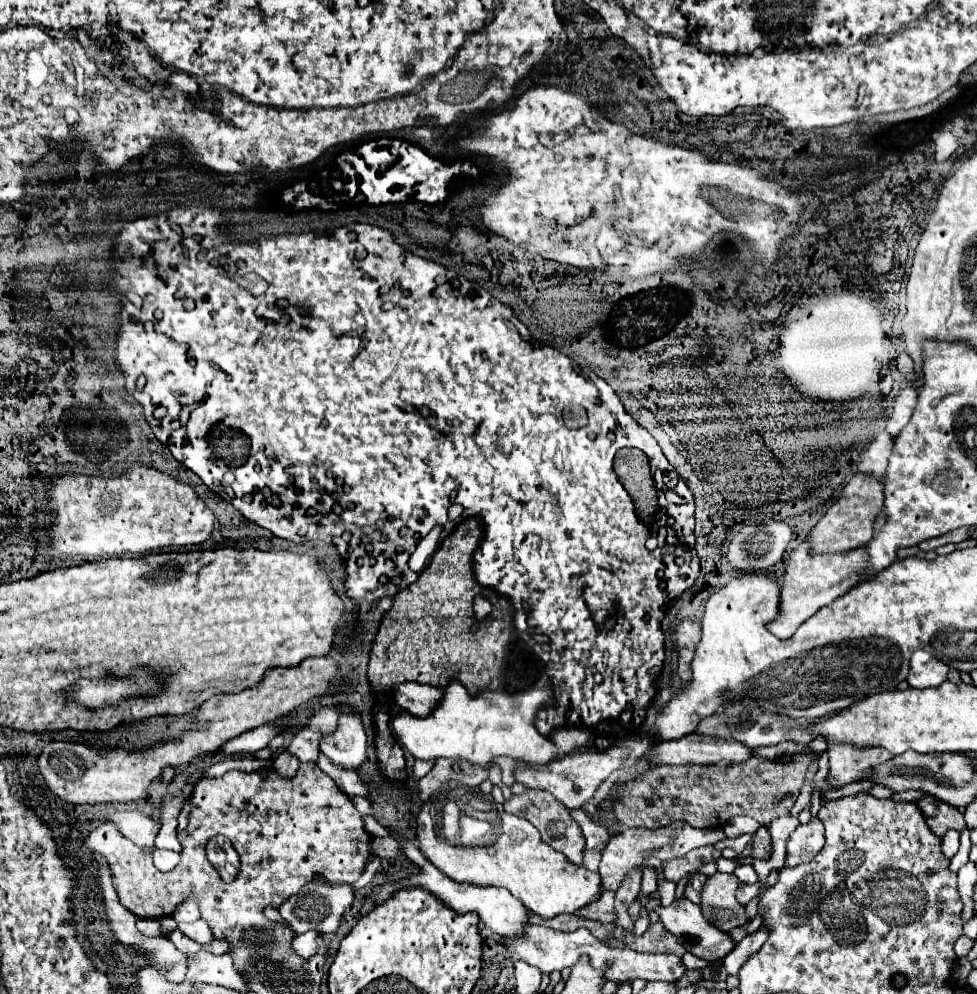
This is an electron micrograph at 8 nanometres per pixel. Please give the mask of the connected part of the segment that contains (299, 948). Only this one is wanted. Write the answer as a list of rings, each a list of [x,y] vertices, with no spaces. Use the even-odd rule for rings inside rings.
[[[310,931],[310,933],[304,933],[304,935],[296,935],[292,939],[292,947],[302,959],[308,959],[308,957],[312,957],[318,951],[316,935],[318,935],[316,931]]]

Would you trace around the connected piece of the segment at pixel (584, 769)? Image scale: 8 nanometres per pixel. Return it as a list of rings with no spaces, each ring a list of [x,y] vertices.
[[[610,747],[608,751],[580,751],[570,755],[560,755],[558,759],[546,763],[546,765],[532,765],[526,761],[518,761],[518,767],[514,771],[516,783],[522,783],[528,789],[540,789],[552,793],[560,803],[564,803],[568,809],[582,807],[598,789],[598,785],[616,769],[622,767],[622,763],[628,759],[630,751],[626,747]]]

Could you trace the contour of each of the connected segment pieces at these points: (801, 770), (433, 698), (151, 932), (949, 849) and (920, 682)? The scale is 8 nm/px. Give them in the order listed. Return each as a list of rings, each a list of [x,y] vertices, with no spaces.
[[[796,753],[776,761],[752,757],[744,763],[716,763],[716,765],[660,765],[648,771],[642,779],[622,787],[622,803],[614,805],[618,821],[626,827],[658,829],[670,821],[686,821],[696,829],[724,827],[736,815],[748,815],[760,825],[768,825],[776,817],[790,813],[800,787],[804,783],[812,755]]]
[[[402,683],[394,693],[394,703],[416,717],[426,717],[432,709],[436,709],[440,697],[442,689],[438,687],[420,683]]]
[[[137,918],[137,929],[148,937],[160,936],[160,921],[158,919]]]
[[[950,829],[944,835],[944,839],[942,839],[942,851],[944,851],[946,859],[952,859],[956,855],[956,851],[958,851],[958,837],[960,837],[960,833],[954,831],[954,829]]]
[[[916,651],[910,659],[910,673],[908,673],[908,685],[914,689],[924,687],[938,687],[946,681],[948,665],[940,659],[932,657],[926,651]]]

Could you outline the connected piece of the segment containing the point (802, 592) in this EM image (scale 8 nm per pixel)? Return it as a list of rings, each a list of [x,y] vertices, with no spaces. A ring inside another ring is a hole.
[[[800,543],[788,557],[786,573],[780,581],[780,609],[774,621],[766,627],[778,639],[788,639],[796,633],[796,629],[812,617],[820,607],[832,603],[836,597],[844,595],[858,581],[858,573],[866,567],[866,553],[860,549],[848,553],[832,553],[832,555],[812,555],[808,543]]]

